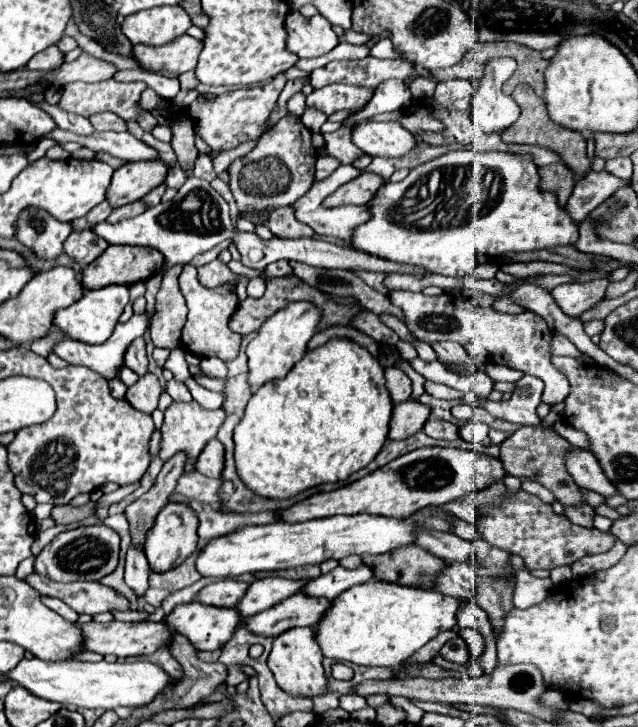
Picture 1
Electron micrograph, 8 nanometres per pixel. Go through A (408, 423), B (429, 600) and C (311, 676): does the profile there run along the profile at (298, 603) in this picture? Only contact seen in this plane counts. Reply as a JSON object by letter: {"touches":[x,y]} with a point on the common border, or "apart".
{"A":"apart","B":{"touches":[325,614]},"C":{"touches":[294,627]}}

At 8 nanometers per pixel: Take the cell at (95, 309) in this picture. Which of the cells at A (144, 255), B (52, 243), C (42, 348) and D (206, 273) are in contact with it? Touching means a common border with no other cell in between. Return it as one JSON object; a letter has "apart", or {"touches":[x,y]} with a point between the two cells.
{"A":{"touches":[106,285]},"B":"apart","C":{"touches":[61,330]},"D":"apart"}

